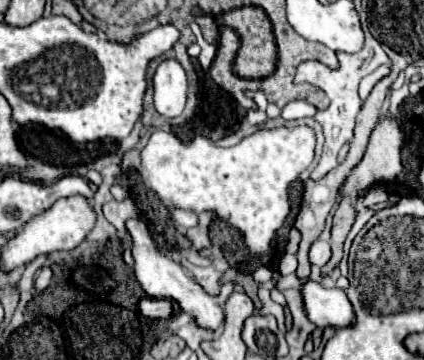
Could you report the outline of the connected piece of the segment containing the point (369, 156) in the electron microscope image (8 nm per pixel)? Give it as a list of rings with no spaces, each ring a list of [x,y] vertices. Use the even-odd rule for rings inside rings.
[[[383,118],[379,120],[379,124],[375,126],[371,138],[369,138],[369,146],[367,146],[367,152],[363,156],[363,160],[359,162],[359,166],[353,168],[353,172],[349,174],[349,178],[345,180],[343,184],[343,190],[341,190],[341,202],[339,202],[339,208],[335,212],[335,218],[333,218],[333,230],[331,230],[331,250],[333,250],[333,256],[331,260],[321,268],[321,276],[329,276],[337,264],[341,262],[343,258],[343,242],[355,222],[355,204],[361,196],[361,192],[365,188],[371,187],[378,182],[393,182],[402,173],[403,166],[401,161],[401,144],[403,144],[403,134],[401,134],[401,128],[399,124],[393,120],[393,118]]]

